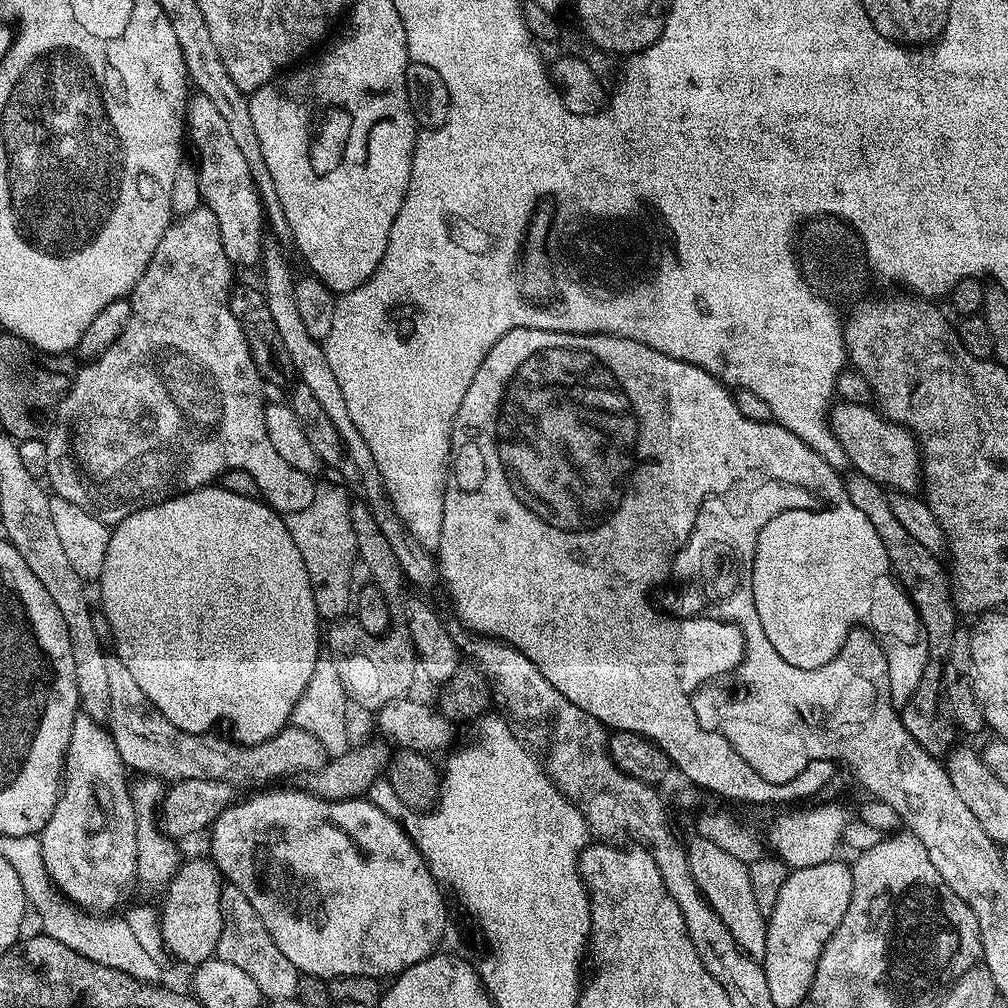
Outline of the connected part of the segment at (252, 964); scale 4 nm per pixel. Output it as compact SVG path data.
M225 883L220 889L220 909L224 925L222 938L218 938L216 956L246 970L246 974L250 974L250 978L258 982L261 997L277 1000L295 996L298 978L302 973L296 969L294 962L290 962L290 958L286 958L286 954L282 954L282 950L278 950L278 946L274 946L274 938L270 938L266 926L262 926L262 918L254 914L254 906L250 906L246 894L242 894L238 886Z

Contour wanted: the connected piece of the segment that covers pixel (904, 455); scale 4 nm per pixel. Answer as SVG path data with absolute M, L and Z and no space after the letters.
M840 402L830 414L830 423L838 442L842 442L842 456L853 464L859 475L870 478L885 490L896 494L916 494L922 488L922 453L913 433L888 419L875 407Z

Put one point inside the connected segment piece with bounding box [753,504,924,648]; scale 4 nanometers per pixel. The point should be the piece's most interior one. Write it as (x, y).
(839, 552)

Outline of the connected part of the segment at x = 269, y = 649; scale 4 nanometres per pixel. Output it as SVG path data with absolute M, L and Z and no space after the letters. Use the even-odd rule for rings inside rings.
M205 486L195 488L193 492L182 492L179 496L172 496L168 500L162 501L154 506L146 506L142 510L138 510L134 514L130 514L125 520L120 521L111 529L112 537L106 546L106 562L102 566L102 574L98 581L100 587L100 604L99 607L104 612L107 621L110 624L110 630L113 631L114 656L122 662L122 666L126 666L126 670L130 670L134 682L138 682L138 687L142 689L142 694L146 694L146 698L152 703L152 707L156 711L161 712L167 720L174 726L178 726L178 730L189 732L195 736L202 736L213 731L219 720L225 720L232 727L230 733L231 739L237 744L261 744L270 738L274 738L274 734L278 734L283 728L289 727L292 719L292 711L298 702L298 698L302 698L302 694L306 690L306 686L310 682L310 674L314 674L316 663L322 658L322 621L320 615L316 612L314 606L314 590L310 586L310 574L306 574L306 562L302 562L302 554L298 554L298 546L294 546L294 538L290 538L290 530L288 529L287 519L283 515L273 511L269 505L257 497L243 497L241 494L232 494L230 491L219 486Z

